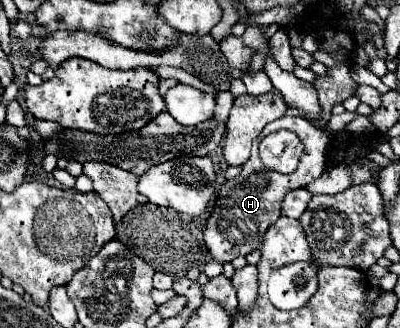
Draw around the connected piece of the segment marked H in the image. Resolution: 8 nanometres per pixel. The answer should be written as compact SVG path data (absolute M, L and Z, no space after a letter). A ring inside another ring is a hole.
M281 117L273 123L269 123L263 129L263 133L253 141L251 159L243 165L243 171L233 181L229 179L217 193L217 207L205 225L205 245L207 245L209 253L213 255L213 259L227 263L227 261L233 261L235 257L241 257L241 255L245 257L247 253L259 249L267 227L275 219L281 217L283 197L293 189L309 185L323 173L323 159L325 159L329 147L331 147L331 133L315 127L311 121L307 121L303 117ZM277 129L289 129L289 131L297 133L299 139L303 141L303 157L299 161L299 167L289 175L269 171L261 163L259 157L260 141L265 135L269 135L271 131L277 131Z

